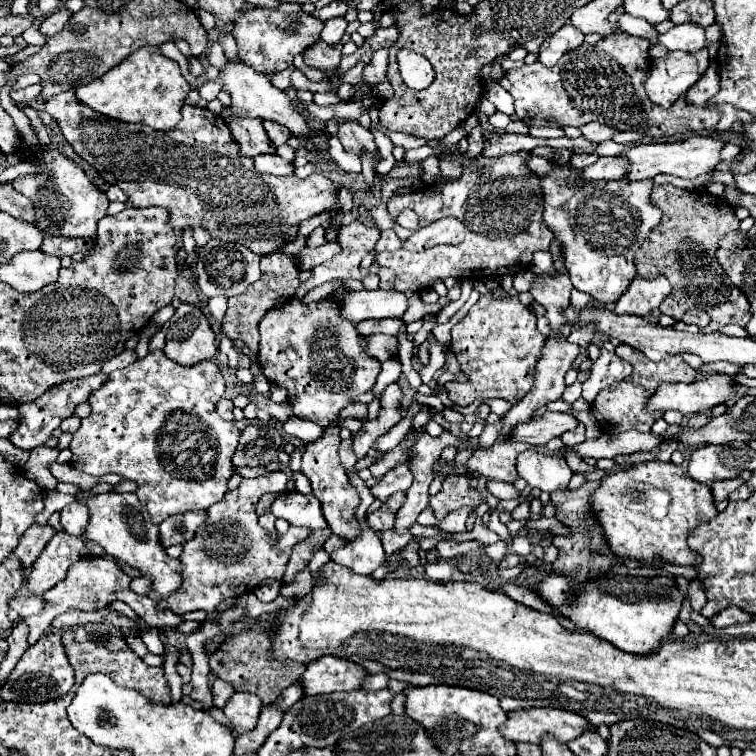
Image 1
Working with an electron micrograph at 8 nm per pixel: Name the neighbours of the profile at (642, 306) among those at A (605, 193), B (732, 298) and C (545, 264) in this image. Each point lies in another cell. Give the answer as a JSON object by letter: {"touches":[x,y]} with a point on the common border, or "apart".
{"A":{"touches":[626,288]},"B":{"touches":[659,275]},"C":"apart"}

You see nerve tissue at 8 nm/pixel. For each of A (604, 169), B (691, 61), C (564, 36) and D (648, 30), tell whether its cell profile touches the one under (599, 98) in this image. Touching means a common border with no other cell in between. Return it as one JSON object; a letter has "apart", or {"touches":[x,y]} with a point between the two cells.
{"A":"apart","B":{"touches":[648,95]},"C":{"touches":[559,58]},"D":{"touches":[637,35]}}

